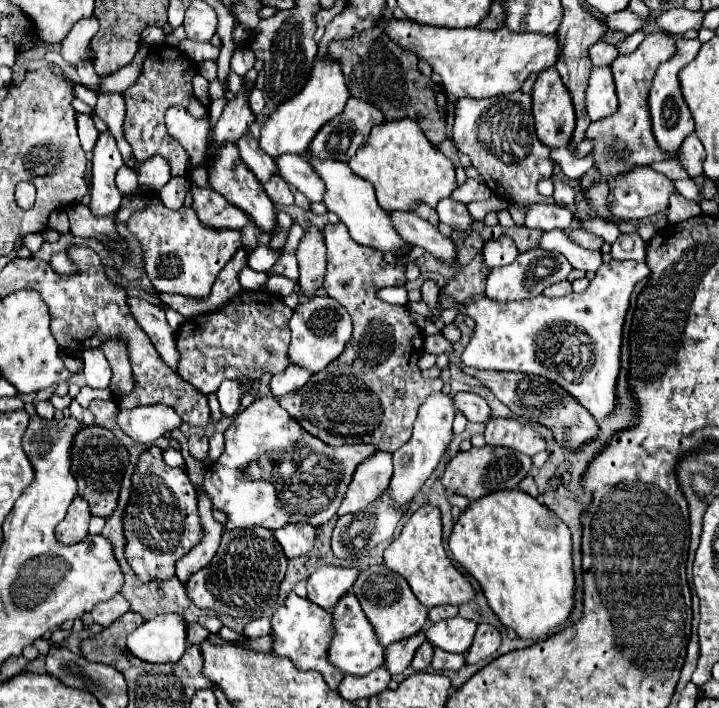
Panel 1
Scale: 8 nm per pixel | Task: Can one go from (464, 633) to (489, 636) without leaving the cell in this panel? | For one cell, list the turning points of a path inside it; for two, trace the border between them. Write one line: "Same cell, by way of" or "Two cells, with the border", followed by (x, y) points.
Two cells, with the border (465, 655), (467, 655), (468, 650), (470, 650), (470, 648), (472, 647), (474, 636), (476, 635), (477, 623)

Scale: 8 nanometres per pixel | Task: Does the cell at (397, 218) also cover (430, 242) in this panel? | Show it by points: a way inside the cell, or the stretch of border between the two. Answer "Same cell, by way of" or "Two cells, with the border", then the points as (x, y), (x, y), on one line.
Same cell, by way of (422, 240)

